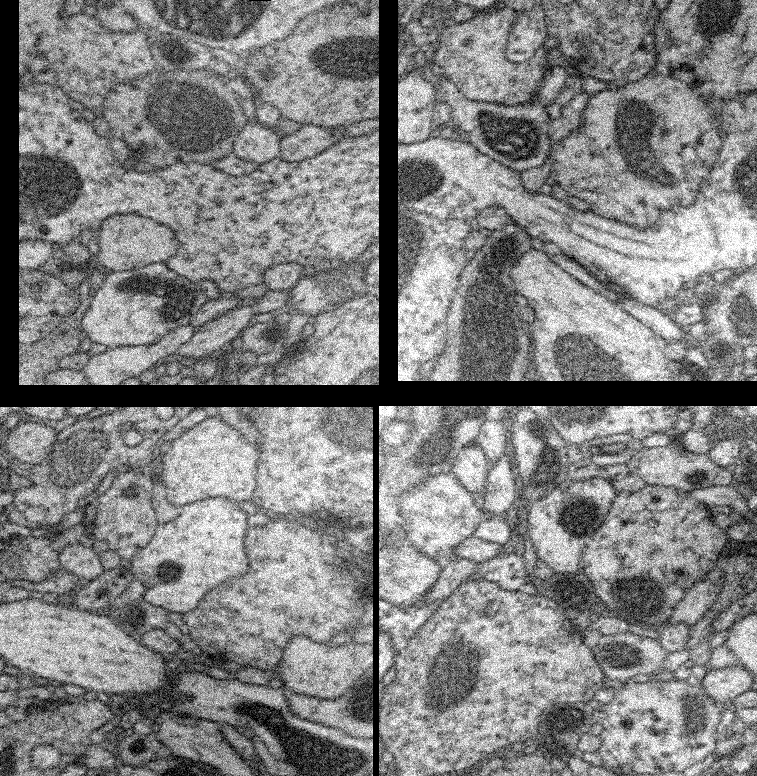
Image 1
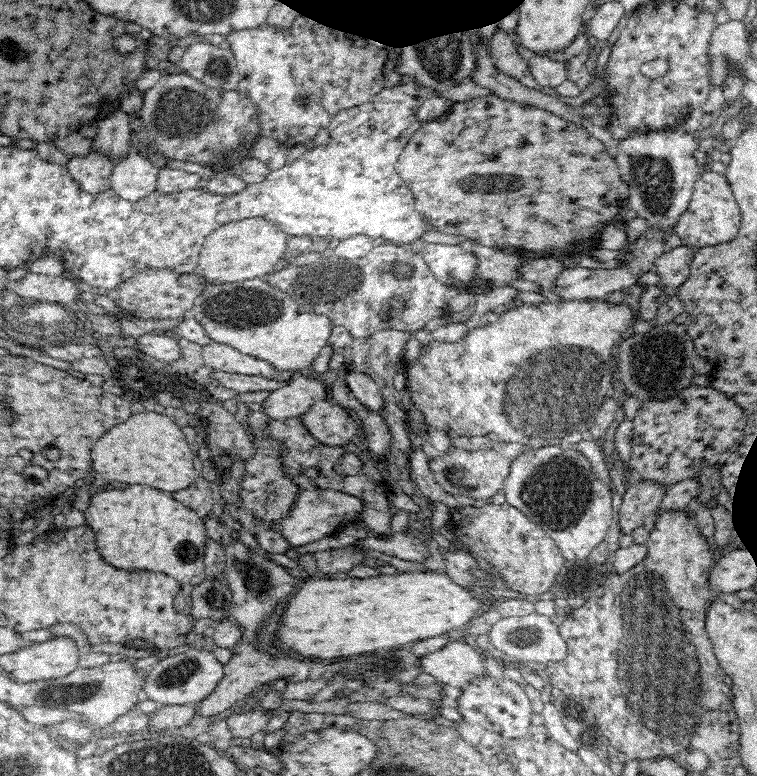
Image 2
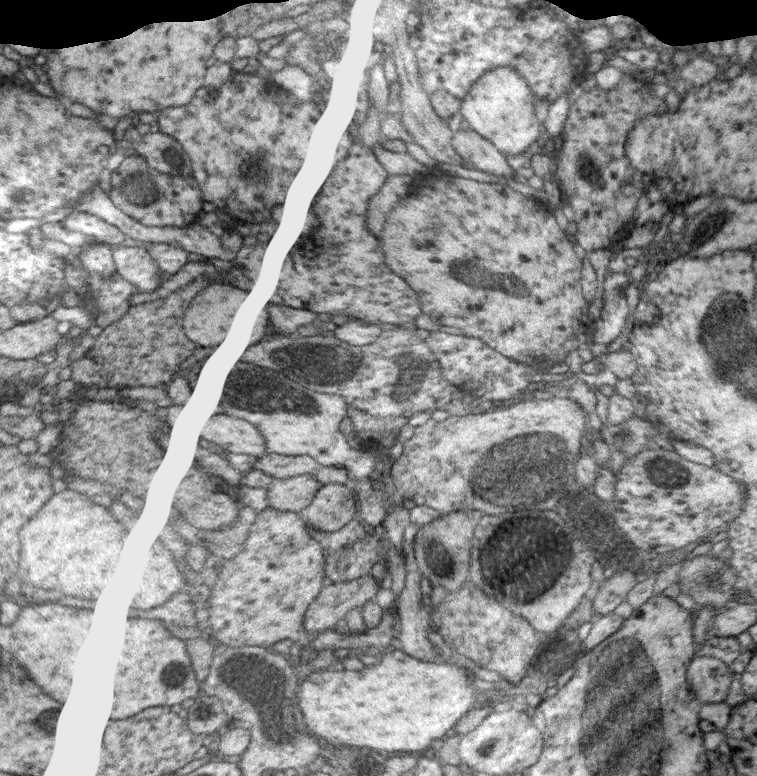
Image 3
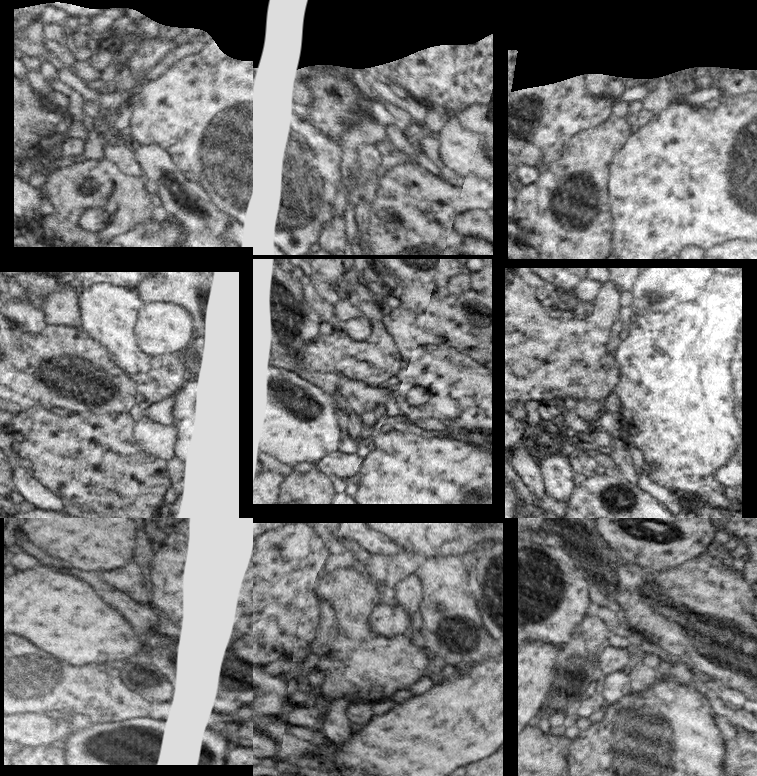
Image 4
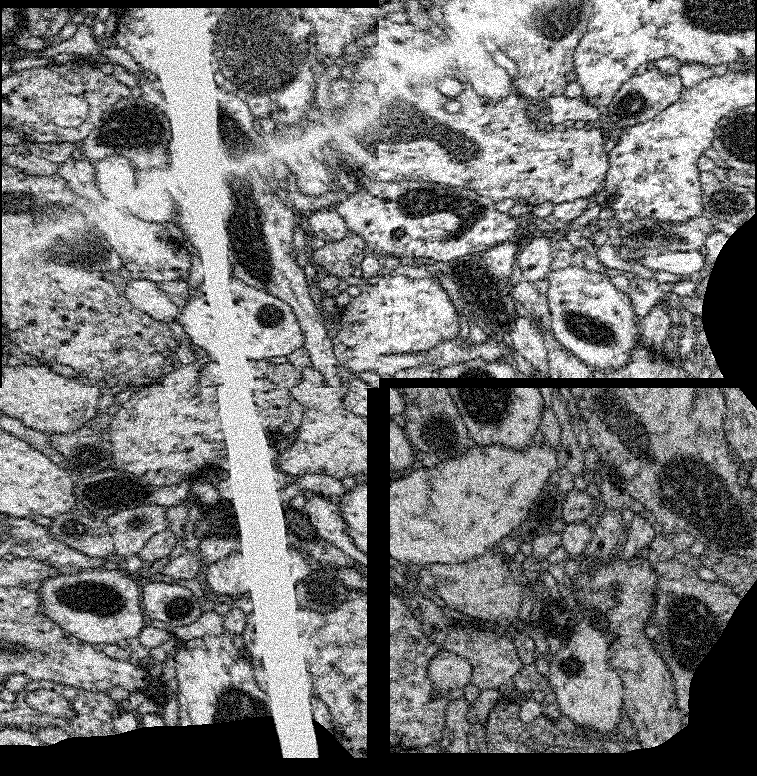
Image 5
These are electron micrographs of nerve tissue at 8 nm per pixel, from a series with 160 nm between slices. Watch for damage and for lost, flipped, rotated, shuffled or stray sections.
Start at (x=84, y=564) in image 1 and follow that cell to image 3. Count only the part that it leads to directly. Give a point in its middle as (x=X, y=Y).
(x=328, y=606)

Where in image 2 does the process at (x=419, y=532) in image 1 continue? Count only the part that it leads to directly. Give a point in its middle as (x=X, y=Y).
(x=641, y=666)

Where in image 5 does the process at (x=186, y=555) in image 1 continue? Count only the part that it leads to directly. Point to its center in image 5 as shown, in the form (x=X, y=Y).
(x=8, y=477)

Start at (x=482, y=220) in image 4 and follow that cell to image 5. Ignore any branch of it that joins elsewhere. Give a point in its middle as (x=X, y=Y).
(x=492, y=84)

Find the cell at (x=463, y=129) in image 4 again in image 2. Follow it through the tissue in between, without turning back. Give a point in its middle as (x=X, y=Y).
(x=549, y=19)

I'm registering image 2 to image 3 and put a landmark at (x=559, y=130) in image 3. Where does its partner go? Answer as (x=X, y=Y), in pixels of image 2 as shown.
(x=598, y=42)

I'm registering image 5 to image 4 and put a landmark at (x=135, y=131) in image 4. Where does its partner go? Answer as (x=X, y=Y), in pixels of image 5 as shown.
(x=117, y=31)

